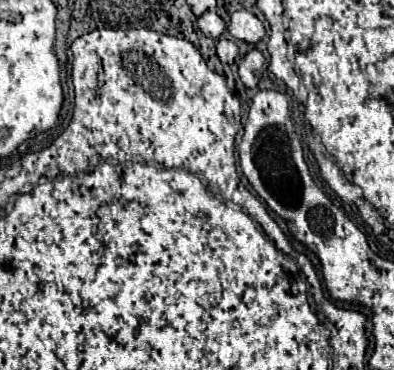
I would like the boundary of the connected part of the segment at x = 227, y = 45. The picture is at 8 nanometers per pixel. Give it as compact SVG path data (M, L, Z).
M222 39L216 45L216 52L223 64L232 64L239 54L239 49L235 41Z

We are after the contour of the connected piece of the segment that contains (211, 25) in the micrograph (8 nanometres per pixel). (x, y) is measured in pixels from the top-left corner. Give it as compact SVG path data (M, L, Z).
M212 10L204 12L204 14L198 18L198 26L200 26L200 30L202 30L204 36L212 36L212 38L218 38L218 36L226 30L224 20L222 20L216 12L212 12Z

